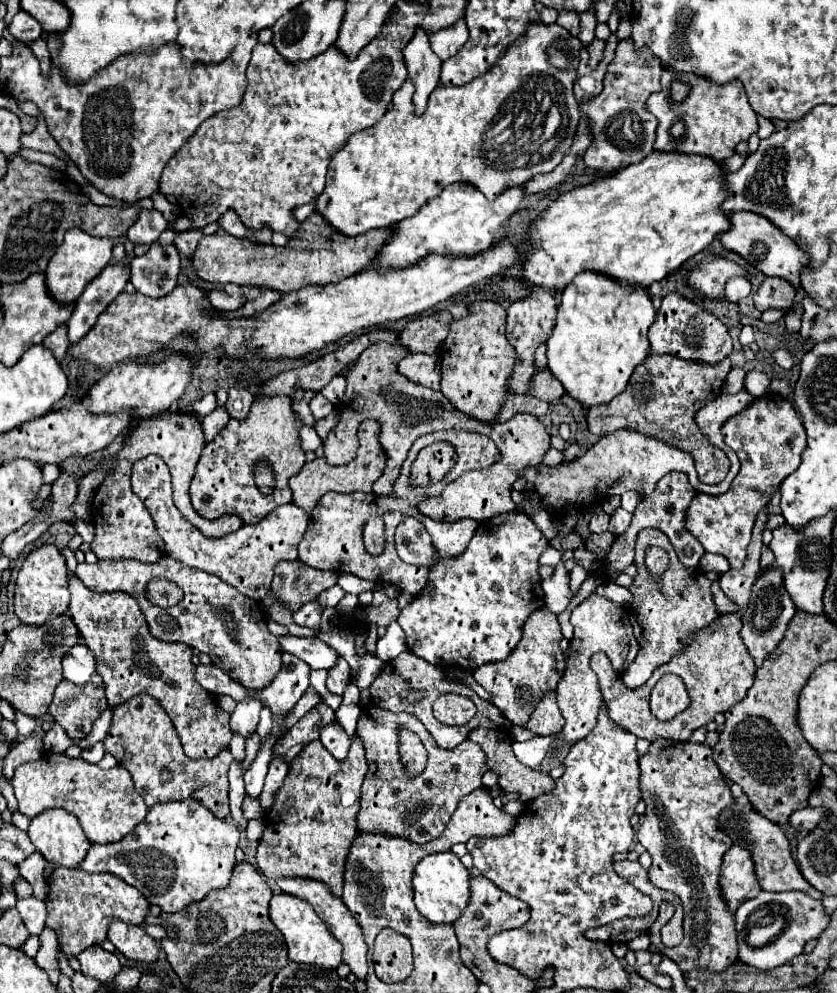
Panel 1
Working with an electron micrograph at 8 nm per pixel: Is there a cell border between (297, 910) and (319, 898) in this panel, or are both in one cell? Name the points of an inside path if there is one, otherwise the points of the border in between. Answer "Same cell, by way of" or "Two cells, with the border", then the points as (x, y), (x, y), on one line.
Two cells, with the border (283, 892), (294, 896), (294, 898), (302, 899), (309, 903), (310, 906), (313, 906), (317, 915), (327, 926)

